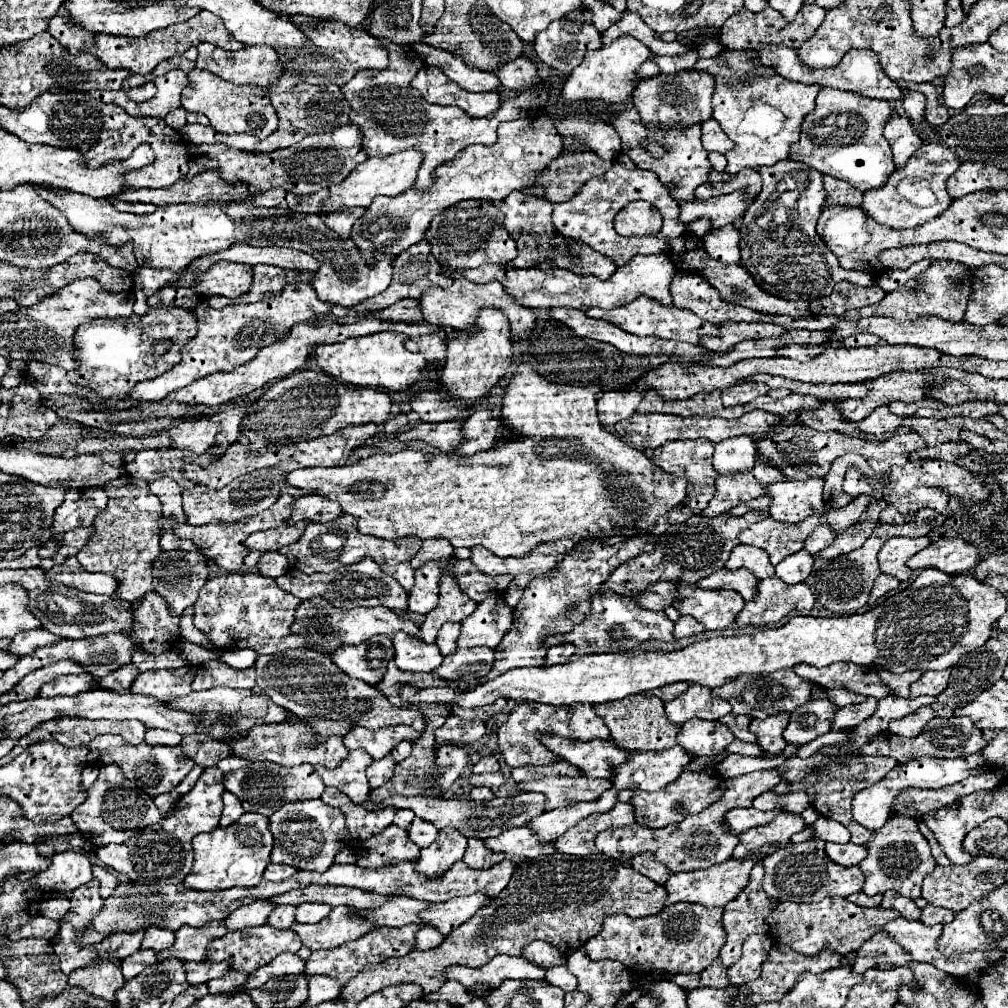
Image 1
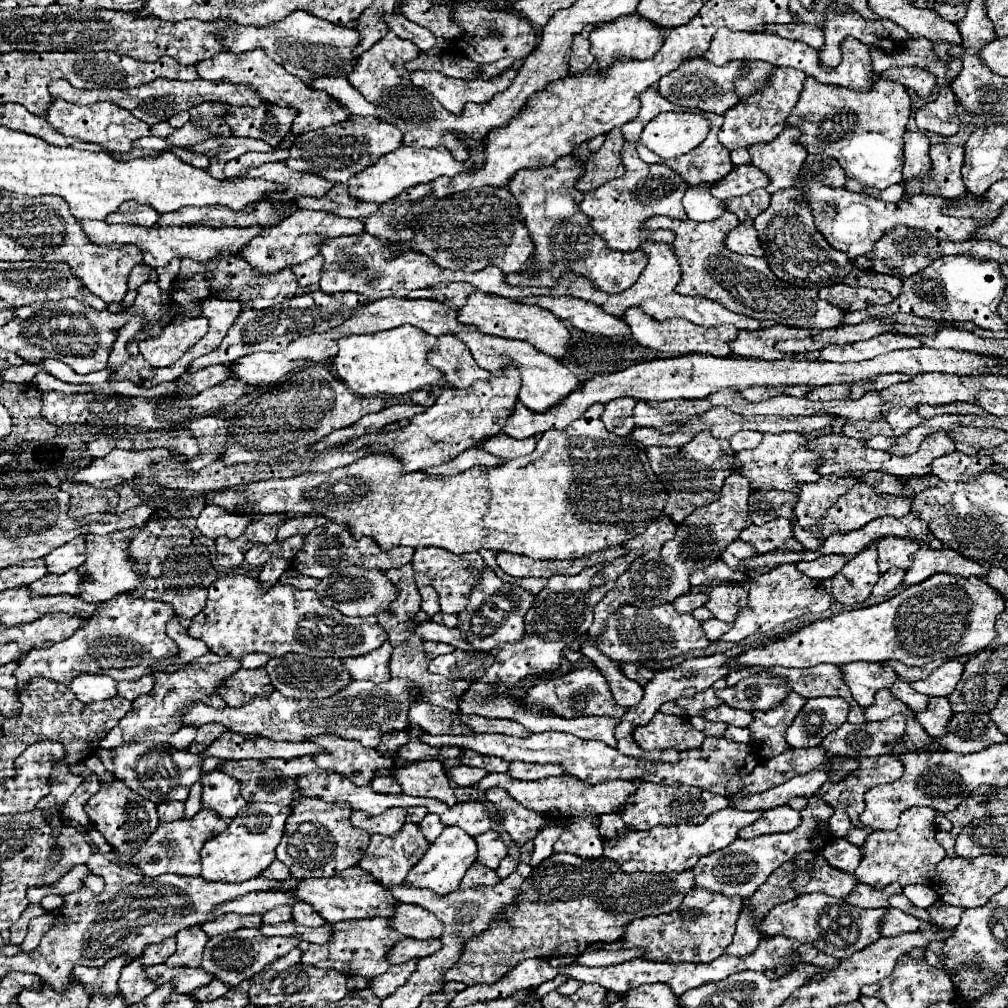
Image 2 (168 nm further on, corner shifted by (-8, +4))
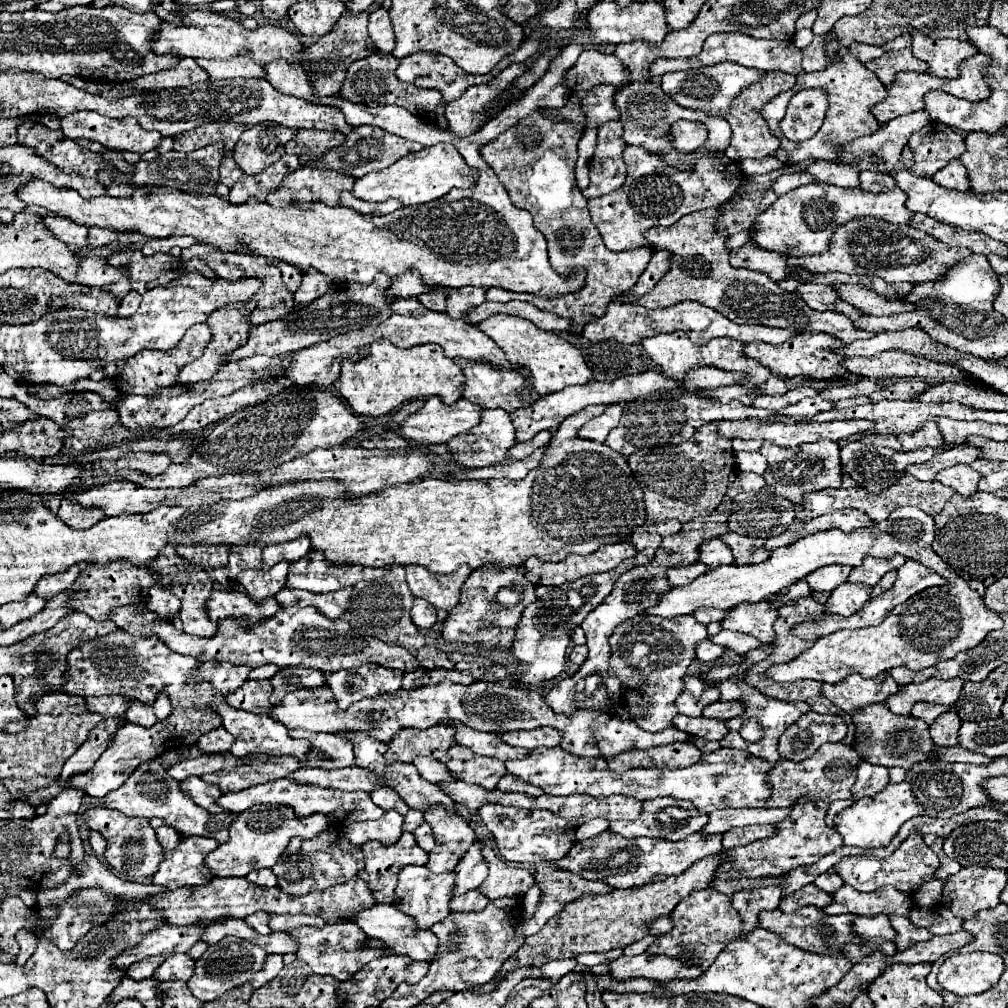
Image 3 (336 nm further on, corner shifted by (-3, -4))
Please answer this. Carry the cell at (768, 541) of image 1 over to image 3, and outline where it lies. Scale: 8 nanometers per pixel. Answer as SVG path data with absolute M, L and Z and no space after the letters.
M724 533L724 535L720 535L720 539L732 549L736 565L762 563L770 557L770 553L764 549L764 539L744 537L738 533Z

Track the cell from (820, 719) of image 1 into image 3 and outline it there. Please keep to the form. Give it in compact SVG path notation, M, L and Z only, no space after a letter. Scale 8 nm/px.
M814 711L804 713L794 725L780 737L778 753L788 761L804 761L816 753L824 743L842 741L846 735L846 723L838 715L818 715Z

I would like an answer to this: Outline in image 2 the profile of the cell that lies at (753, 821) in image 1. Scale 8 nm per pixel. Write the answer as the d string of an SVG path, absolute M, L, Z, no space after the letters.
M725 807L717 813L711 813L705 823L701 825L671 825L671 827L655 827L647 831L627 831L625 837L613 841L603 841L605 857L621 863L623 871L635 873L683 873L695 867L695 863L713 851L719 851L737 839L739 829L751 825L753 821L761 819L763 811L741 811L735 807Z

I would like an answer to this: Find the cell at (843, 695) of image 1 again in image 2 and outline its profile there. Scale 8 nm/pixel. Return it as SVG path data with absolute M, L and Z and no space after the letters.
M849 663L841 667L843 679L849 685L853 699L867 707L873 703L873 697L879 689L887 689L897 681L897 673L887 667L887 663Z

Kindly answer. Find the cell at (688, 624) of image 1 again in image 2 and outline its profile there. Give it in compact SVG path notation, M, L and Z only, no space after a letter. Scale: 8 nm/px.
M711 617L711 619L703 621L701 627L703 627L703 631L705 631L705 635L707 635L709 641L717 641L723 633L727 633L731 629L731 623L723 623L723 621Z

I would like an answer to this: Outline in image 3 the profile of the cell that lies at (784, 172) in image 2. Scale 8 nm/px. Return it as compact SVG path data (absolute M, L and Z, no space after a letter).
M802 185L772 203L752 225L750 243L778 253L790 255L812 255L828 251L828 239L838 225L864 215L874 215L886 219L888 223L910 221L910 211L906 209L906 193L894 185L892 189L882 189L880 193L868 193L862 189L840 189L836 185Z

